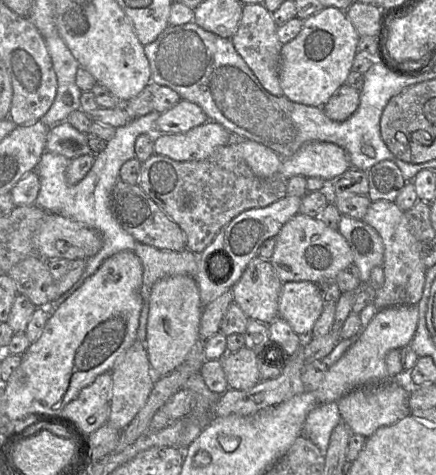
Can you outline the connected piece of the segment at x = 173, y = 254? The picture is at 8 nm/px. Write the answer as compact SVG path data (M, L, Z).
M137 242L134 253L139 257L143 267L141 296L143 303L148 300L154 283L166 276L188 275L195 279L197 272L197 255L185 248L182 251L160 250L151 245Z

